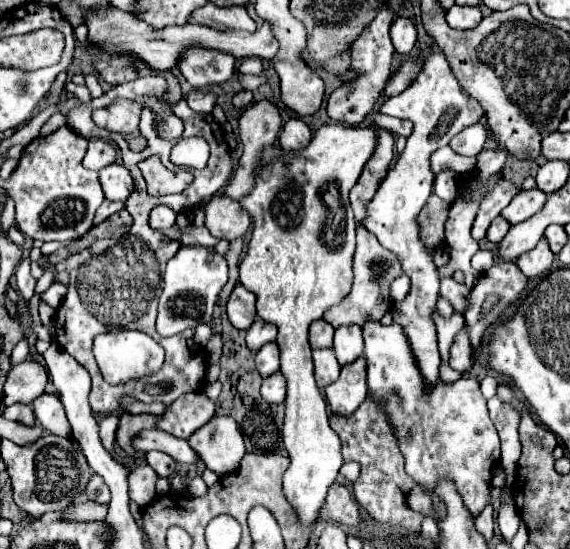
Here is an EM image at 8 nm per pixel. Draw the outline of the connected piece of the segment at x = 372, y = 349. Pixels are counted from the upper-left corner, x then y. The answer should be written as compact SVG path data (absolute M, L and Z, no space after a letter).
M366 320L364 344L370 394L386 400L390 422L396 426L400 450L406 458L408 476L424 490L434 490L440 478L450 478L470 514L478 516L490 500L490 478L500 460L500 438L488 416L478 380L464 376L454 384L436 384L428 394L398 324L384 326L378 320Z

